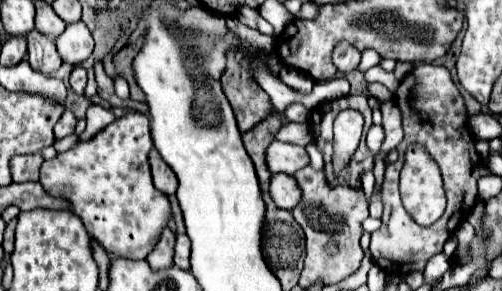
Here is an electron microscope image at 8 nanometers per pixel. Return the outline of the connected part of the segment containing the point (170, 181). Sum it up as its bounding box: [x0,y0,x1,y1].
[149,148,177,196]

